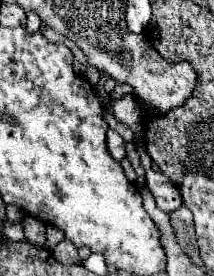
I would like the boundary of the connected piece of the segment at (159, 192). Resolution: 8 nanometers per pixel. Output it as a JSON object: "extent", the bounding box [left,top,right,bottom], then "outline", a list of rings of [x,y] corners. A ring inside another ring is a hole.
{"extent":[137,147,182,213],"outline":[[[138,147],[137,151],[145,169],[145,179],[146,183],[148,183],[148,189],[152,193],[152,197],[156,199],[156,205],[162,211],[166,211],[166,213],[176,211],[178,207],[182,207],[182,197],[180,197],[180,191],[178,191],[176,183],[170,181],[164,173],[152,171],[151,165],[148,164],[150,156],[143,147]]]}

